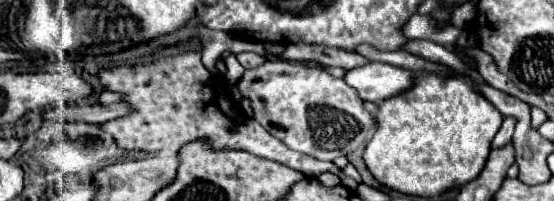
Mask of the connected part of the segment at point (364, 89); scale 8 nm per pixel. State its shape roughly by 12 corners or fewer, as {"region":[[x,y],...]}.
{"region":[[367,62],[345,74],[365,102],[407,92],[411,70]]}

